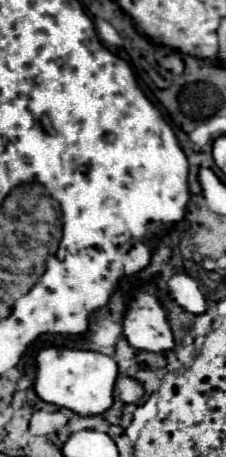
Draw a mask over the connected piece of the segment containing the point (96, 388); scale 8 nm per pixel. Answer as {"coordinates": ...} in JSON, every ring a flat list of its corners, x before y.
{"coordinates":[[48,347,38,353,36,361,38,361,38,369,36,369,34,389,42,401,70,409,80,417,102,415,112,407,114,383,118,377,118,365,112,357,106,357,96,351]]}

